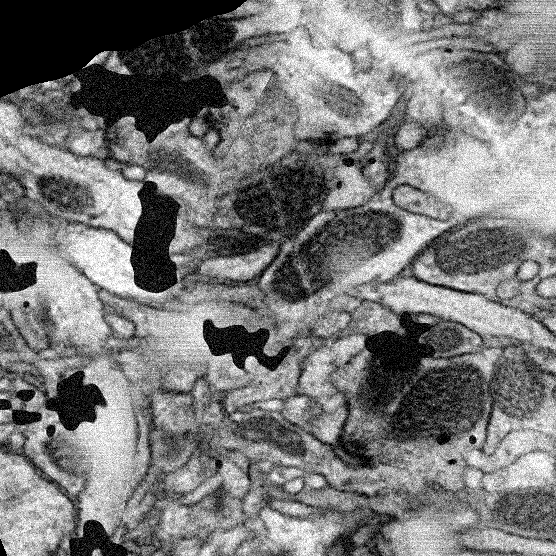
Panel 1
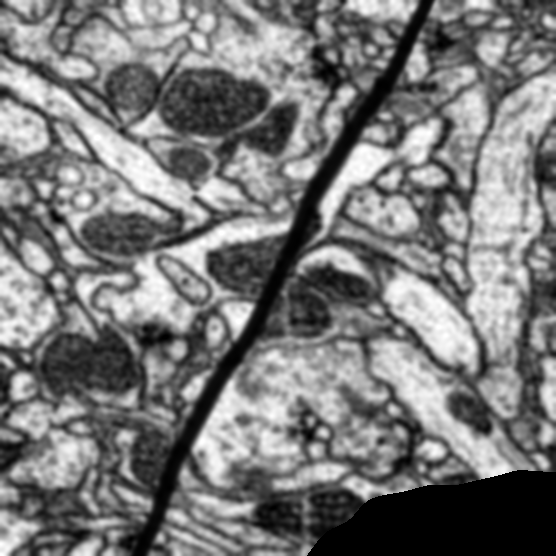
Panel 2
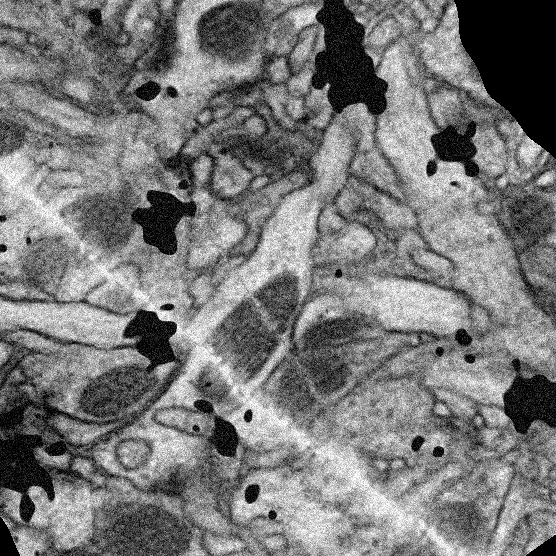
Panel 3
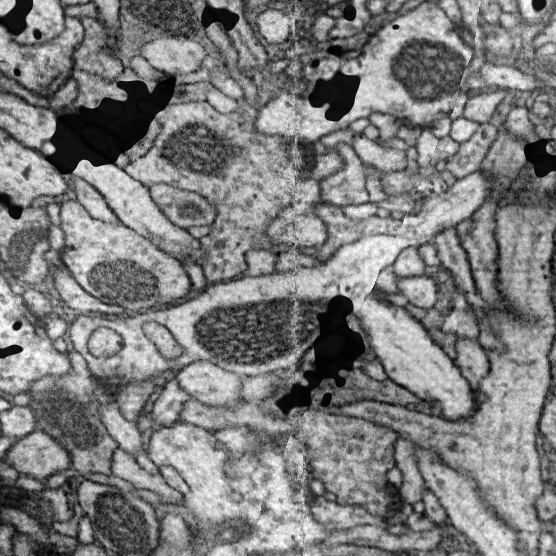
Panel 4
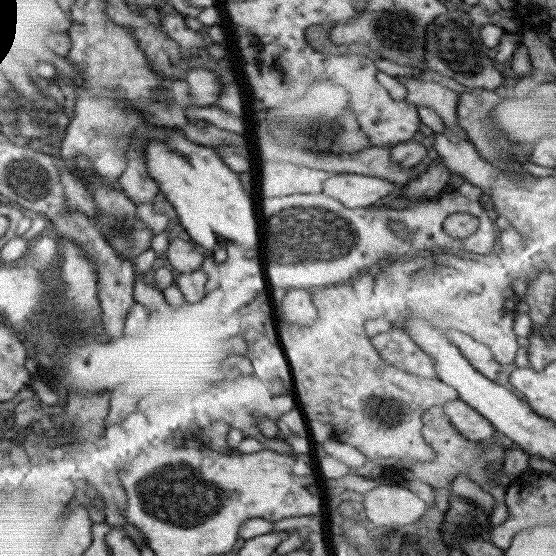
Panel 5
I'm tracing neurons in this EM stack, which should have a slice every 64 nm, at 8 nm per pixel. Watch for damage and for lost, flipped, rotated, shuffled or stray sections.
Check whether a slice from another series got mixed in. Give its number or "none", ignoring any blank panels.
none

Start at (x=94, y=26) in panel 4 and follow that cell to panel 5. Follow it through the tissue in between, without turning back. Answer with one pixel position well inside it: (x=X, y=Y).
(x=462, y=487)

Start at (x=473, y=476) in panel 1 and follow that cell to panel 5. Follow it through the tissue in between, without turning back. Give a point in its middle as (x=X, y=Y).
(x=331, y=467)

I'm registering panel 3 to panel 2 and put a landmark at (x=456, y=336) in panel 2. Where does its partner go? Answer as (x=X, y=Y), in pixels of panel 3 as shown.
(x=462, y=313)

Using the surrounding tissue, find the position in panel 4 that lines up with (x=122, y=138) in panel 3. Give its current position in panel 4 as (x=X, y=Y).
(x=279, y=94)

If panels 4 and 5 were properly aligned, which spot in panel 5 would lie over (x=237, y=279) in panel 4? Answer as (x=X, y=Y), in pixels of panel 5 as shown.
(x=321, y=287)

